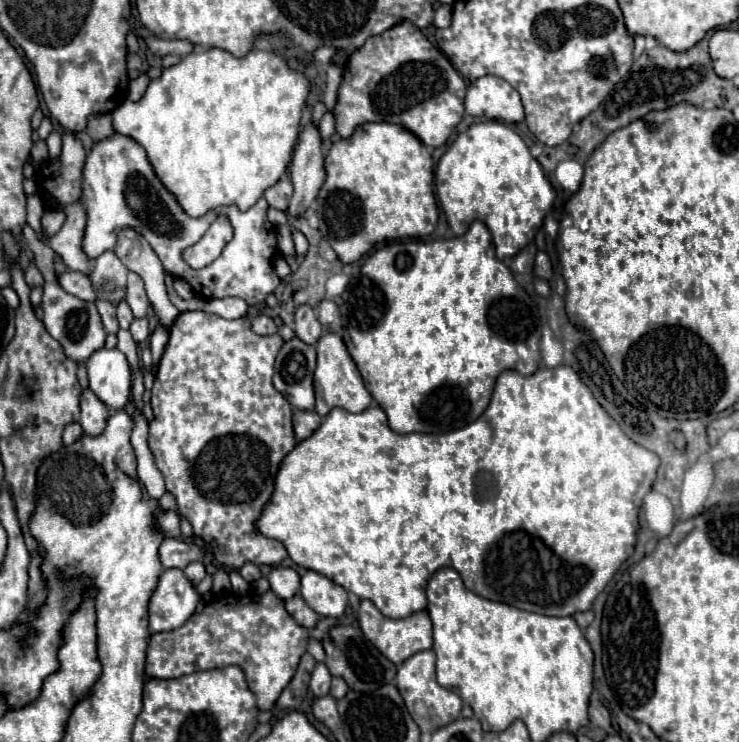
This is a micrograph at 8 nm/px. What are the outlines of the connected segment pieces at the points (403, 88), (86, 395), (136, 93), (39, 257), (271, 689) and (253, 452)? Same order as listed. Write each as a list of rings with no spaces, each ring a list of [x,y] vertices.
[[[402,21],[382,35],[370,37],[362,49],[356,49],[348,57],[344,65],[344,81],[338,89],[338,103],[334,109],[336,133],[340,137],[350,137],[358,125],[370,121],[388,121],[408,129],[426,147],[440,147],[448,141],[464,115],[464,97],[466,83],[458,71],[454,71],[446,55],[442,55],[442,51],[438,51],[412,21]]]
[[[84,389],[80,395],[80,411],[82,411],[80,425],[82,425],[84,433],[100,435],[110,411],[90,389]]]
[[[142,73],[138,79],[130,81],[130,87],[128,87],[128,99],[130,99],[130,101],[140,101],[142,95],[146,93],[148,83],[150,83],[150,79],[148,79],[146,73]]]
[[[24,225],[22,235],[24,235],[28,247],[30,247],[32,253],[34,253],[36,267],[38,267],[40,273],[44,275],[42,309],[44,309],[44,325],[46,325],[48,333],[50,333],[56,341],[60,341],[60,345],[64,347],[64,353],[66,353],[68,359],[86,361],[94,351],[98,351],[98,349],[104,345],[104,339],[106,339],[106,331],[104,331],[102,319],[100,319],[94,303],[82,301],[82,299],[66,293],[66,291],[60,287],[54,271],[54,251],[52,251],[50,247],[46,247],[46,245],[38,239],[38,235],[32,231],[30,225]]]
[[[268,591],[266,595],[248,593],[242,597],[224,595],[208,603],[200,615],[192,615],[182,627],[174,631],[154,633],[150,637],[148,655],[146,655],[146,677],[176,679],[182,675],[190,675],[194,671],[210,671],[210,669],[222,669],[226,665],[238,665],[246,675],[250,691],[256,695],[258,709],[268,711],[274,707],[282,689],[290,683],[298,667],[298,661],[306,651],[306,643],[308,643],[308,631],[304,627],[298,627],[298,623],[294,623],[294,619],[284,609],[284,601],[278,599],[272,591]]]
[[[206,311],[180,313],[170,327],[170,339],[152,387],[154,419],[148,429],[148,447],[154,463],[164,475],[166,491],[174,495],[196,537],[204,539],[212,547],[216,561],[230,571],[240,569],[244,563],[278,565],[288,557],[282,543],[264,537],[254,527],[272,495],[280,461],[296,445],[292,407],[272,385],[274,359],[282,343],[280,335],[256,335],[246,317],[224,319]]]

